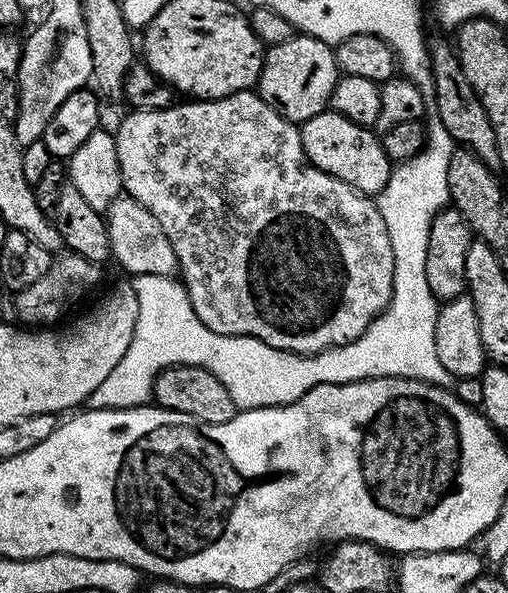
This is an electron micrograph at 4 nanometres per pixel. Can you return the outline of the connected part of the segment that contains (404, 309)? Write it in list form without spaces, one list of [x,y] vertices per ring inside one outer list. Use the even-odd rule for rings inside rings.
[[[435,118],[426,124],[428,137],[424,148],[414,158],[404,164],[393,167],[386,186],[380,191],[378,207],[386,222],[386,230],[390,234],[390,246],[394,250],[394,282],[392,283],[392,300],[388,307],[356,340],[341,344],[327,352],[317,352],[311,356],[301,356],[295,352],[284,352],[280,348],[270,346],[258,338],[249,336],[223,336],[214,334],[194,314],[192,300],[179,279],[170,276],[146,274],[135,277],[131,281],[134,294],[138,294],[138,326],[134,330],[134,338],[130,342],[130,350],[110,370],[110,378],[90,394],[86,404],[88,408],[139,408],[153,399],[156,377],[165,368],[175,368],[178,364],[189,364],[210,370],[230,390],[230,398],[234,398],[237,409],[245,408],[277,408],[280,404],[293,404],[302,398],[311,388],[320,384],[355,384],[357,380],[375,380],[378,376],[393,376],[403,380],[425,380],[427,384],[444,386],[453,379],[450,370],[438,362],[436,353],[436,314],[438,301],[432,295],[426,282],[426,250],[428,235],[432,223],[438,213],[449,207],[448,171],[454,145],[450,134]]]

